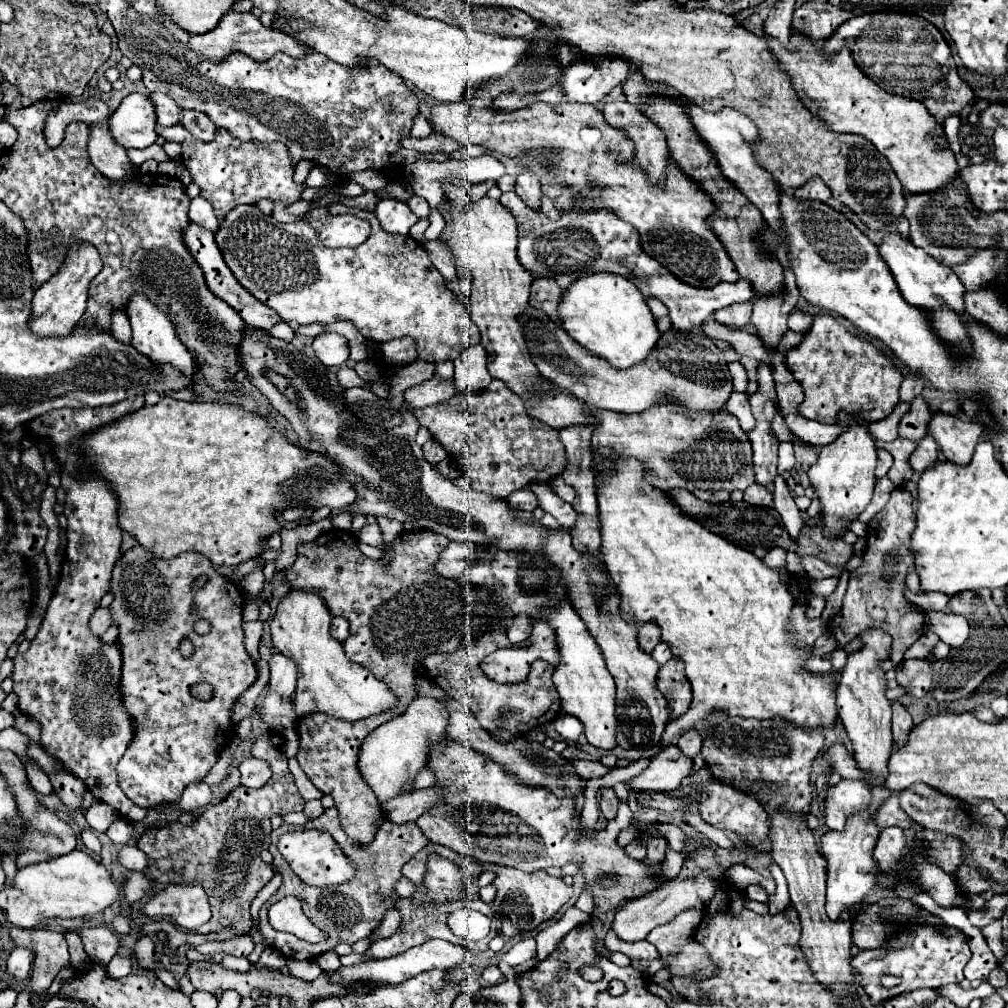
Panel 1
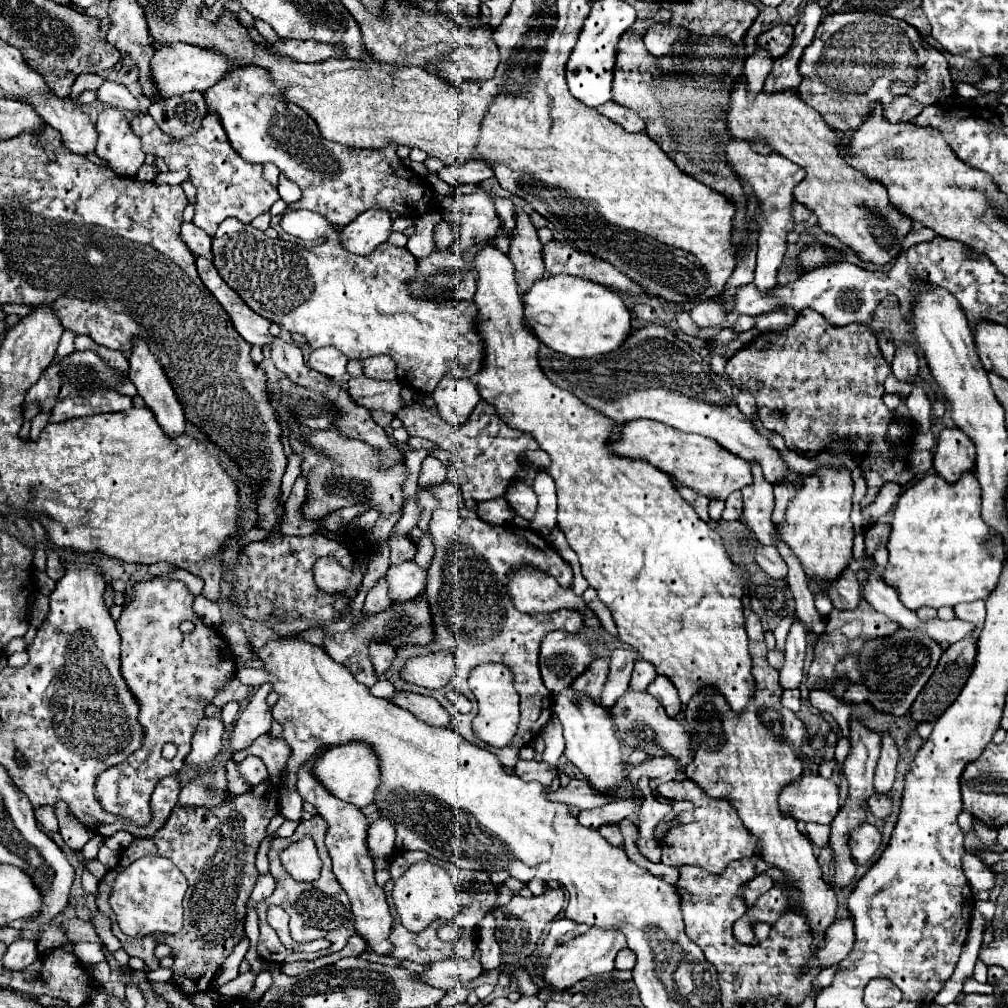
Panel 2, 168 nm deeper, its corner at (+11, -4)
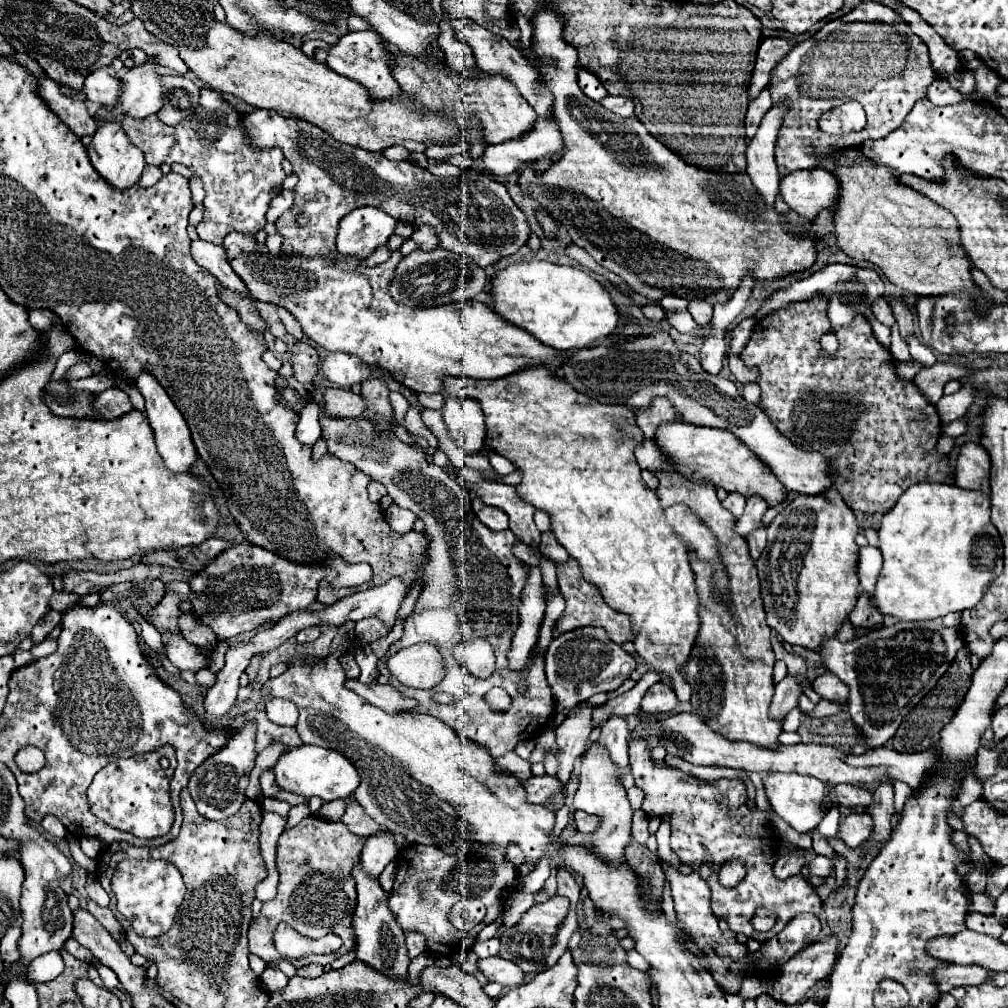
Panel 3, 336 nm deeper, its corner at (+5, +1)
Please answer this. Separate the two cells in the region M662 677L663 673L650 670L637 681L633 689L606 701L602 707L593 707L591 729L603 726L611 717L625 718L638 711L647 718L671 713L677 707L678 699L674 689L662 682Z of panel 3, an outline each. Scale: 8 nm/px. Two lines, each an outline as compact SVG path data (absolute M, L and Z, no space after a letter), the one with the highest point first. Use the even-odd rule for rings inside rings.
M650 670L642 679L637 681L635 687L624 692L622 695L618 695L609 701L606 701L602 707L593 707L591 716L591 729L594 727L603 726L611 717L628 717L628 715L634 715L640 710L640 703L644 698L644 694L652 685L662 682L664 674L655 670Z
M658 682L644 694L639 711L648 718L652 715L671 713L677 704L678 699L674 689L668 683Z

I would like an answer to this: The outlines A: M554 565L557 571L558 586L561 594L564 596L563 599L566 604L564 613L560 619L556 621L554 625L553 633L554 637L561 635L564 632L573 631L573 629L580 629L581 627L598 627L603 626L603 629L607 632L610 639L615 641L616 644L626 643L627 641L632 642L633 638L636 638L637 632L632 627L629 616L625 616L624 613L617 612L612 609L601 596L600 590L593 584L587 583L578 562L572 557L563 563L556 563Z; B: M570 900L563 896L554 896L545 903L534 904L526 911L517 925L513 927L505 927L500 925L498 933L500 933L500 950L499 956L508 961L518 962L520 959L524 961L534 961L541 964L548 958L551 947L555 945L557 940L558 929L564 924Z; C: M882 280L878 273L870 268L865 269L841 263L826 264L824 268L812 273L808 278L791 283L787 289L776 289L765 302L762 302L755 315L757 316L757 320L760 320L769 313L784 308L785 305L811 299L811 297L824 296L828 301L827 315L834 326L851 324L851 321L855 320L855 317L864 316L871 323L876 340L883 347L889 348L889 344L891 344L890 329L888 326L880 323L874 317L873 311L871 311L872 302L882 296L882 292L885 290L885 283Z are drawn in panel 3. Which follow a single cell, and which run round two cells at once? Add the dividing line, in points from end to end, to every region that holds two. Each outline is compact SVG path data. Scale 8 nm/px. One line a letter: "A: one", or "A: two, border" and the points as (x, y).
A: one
B: one
C: one

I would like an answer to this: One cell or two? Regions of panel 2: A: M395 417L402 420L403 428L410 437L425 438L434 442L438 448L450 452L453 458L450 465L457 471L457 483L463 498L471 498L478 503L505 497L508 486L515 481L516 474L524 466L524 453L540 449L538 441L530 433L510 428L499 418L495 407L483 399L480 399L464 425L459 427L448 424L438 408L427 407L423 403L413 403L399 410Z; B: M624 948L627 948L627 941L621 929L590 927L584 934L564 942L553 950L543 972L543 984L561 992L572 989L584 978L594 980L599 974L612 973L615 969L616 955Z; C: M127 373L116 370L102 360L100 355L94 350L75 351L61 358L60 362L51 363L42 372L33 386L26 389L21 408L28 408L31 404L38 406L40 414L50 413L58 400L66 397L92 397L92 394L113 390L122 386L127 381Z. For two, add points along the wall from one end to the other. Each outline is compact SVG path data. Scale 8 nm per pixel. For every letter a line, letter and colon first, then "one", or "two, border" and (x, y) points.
A: one
B: one
C: one

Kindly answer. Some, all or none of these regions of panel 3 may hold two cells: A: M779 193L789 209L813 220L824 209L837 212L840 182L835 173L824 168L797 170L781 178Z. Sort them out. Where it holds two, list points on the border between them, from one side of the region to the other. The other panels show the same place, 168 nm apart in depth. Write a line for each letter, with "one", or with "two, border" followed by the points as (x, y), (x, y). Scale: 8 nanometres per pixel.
A: one

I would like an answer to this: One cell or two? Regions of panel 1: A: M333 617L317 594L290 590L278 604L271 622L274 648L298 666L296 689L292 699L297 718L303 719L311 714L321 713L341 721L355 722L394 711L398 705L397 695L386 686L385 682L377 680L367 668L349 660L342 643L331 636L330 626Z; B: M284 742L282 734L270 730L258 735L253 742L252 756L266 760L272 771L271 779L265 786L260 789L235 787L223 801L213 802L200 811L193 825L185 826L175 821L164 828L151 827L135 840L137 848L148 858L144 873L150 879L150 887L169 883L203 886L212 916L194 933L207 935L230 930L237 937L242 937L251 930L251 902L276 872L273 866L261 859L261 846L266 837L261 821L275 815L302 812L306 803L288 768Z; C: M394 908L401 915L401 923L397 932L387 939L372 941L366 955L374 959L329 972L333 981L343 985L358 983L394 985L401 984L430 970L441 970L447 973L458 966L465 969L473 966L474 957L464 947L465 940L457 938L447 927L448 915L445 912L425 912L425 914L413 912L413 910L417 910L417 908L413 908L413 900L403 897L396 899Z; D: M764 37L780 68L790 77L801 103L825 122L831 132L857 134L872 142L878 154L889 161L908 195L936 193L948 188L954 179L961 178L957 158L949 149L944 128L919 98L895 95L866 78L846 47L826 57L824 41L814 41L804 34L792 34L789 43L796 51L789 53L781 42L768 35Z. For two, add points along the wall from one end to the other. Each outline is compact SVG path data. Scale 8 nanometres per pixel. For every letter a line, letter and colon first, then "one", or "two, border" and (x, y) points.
A: one
B: one
C: two, border (463, 946), (446, 939), (432, 938), (409, 947), (403, 953), (374, 959)
D: one

